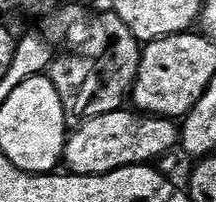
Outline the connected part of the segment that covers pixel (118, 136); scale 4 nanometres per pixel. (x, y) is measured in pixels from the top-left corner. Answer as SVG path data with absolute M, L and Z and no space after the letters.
M123 106L75 123L66 137L62 159L77 176L95 176L129 164L150 164L157 156L176 148L179 140L179 125L171 117L151 116Z

